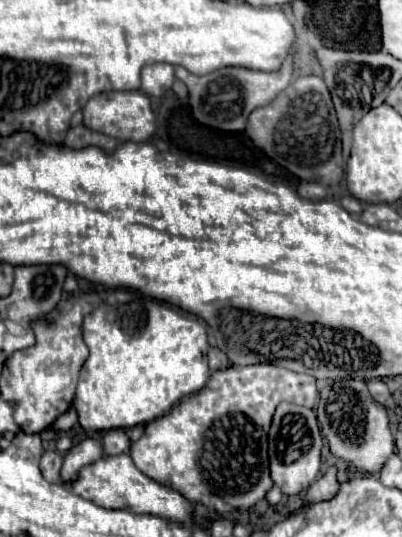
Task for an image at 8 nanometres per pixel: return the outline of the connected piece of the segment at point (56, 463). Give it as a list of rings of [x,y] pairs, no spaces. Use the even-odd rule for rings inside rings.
[[[47,450],[43,456],[41,456],[41,472],[43,472],[43,478],[47,482],[53,482],[53,484],[59,484],[61,482],[61,466],[63,466],[63,456],[59,452],[51,452]]]

